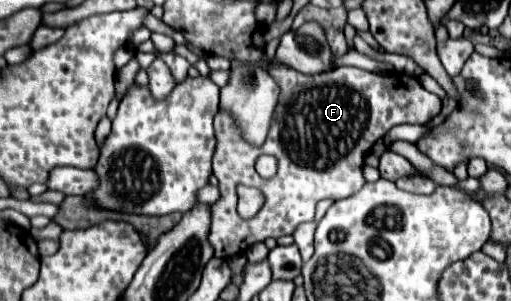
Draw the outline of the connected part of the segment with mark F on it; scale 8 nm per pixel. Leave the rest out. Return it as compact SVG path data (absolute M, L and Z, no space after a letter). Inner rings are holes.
M279 66L269 70L275 76L281 96L273 112L273 122L263 146L251 146L243 140L241 132L235 128L221 128L219 118L233 118L229 110L219 110L215 116L215 136L217 136L217 156L212 160L213 175L219 176L221 200L211 206L211 228L209 244L215 250L215 258L229 258L233 254L245 252L251 244L263 242L267 238L279 238L291 234L299 224L315 220L315 204L323 198L349 198L365 186L363 176L363 158L373 148L373 144L383 138L397 124L427 124L441 112L441 100L427 92L421 82L407 74L375 74L361 68L341 66L317 76L305 76L291 68ZM261 154L275 154L279 160L279 170L275 178L261 178L255 172L255 160ZM237 184L259 188L265 194L265 206L251 220L241 220L237 214Z

